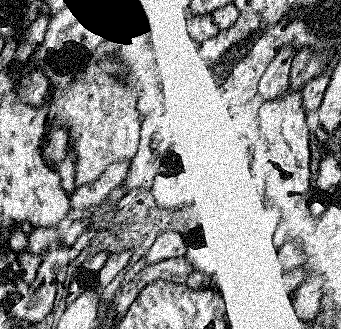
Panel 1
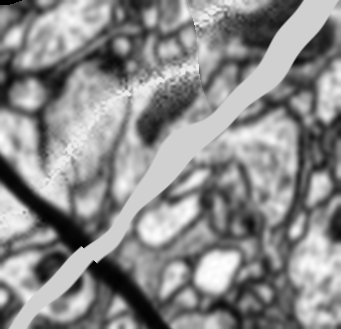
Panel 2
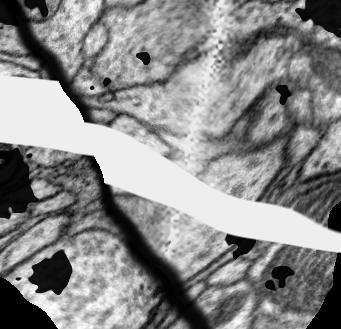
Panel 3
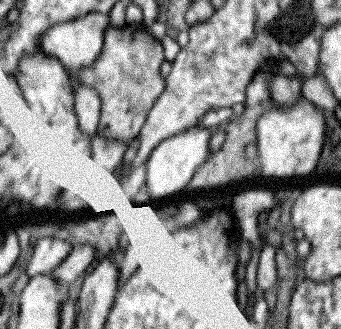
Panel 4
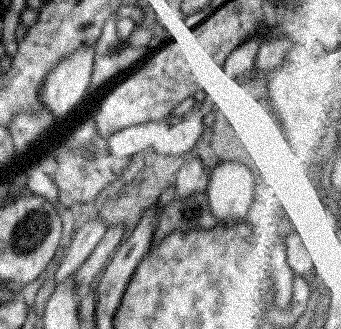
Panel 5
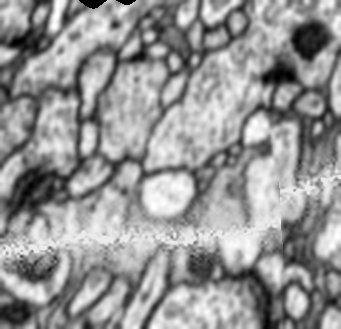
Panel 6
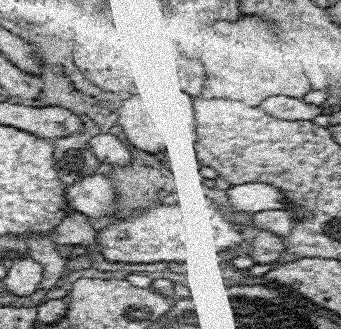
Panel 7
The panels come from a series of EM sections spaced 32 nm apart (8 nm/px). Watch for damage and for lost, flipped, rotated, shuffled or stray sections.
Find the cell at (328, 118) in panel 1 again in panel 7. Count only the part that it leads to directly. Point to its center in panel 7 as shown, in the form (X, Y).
(336, 287)

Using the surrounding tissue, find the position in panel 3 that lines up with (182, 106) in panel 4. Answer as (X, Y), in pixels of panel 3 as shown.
(165, 110)

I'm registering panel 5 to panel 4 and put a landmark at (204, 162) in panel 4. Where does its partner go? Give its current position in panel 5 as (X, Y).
(203, 135)

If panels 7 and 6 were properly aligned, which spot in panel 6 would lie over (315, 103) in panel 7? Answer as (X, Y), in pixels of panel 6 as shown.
(178, 58)

